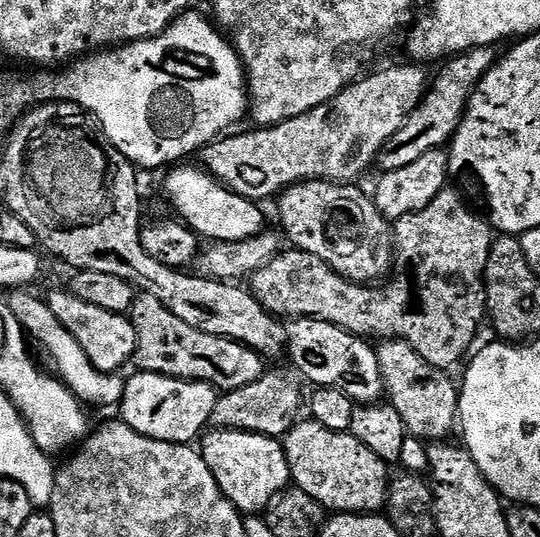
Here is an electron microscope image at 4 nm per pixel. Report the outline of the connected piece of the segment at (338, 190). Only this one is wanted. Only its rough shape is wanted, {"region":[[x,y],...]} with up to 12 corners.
{"region":[[307,179],[281,191],[295,250],[353,283],[389,274],[372,259],[386,220],[369,192]]}

